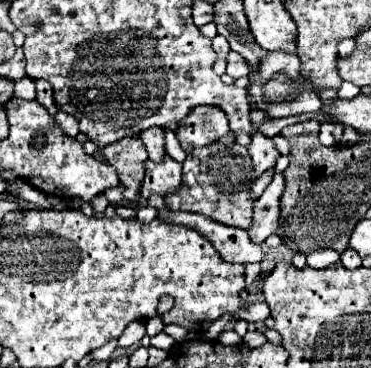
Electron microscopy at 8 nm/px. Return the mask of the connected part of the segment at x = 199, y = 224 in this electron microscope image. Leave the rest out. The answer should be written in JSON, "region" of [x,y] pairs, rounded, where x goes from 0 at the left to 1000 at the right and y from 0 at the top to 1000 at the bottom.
{"region":[[[434,571],[429,576],[434,598],[472,603],[509,614],[531,630],[542,630],[596,690],[606,712],[623,717],[671,717],[671,712],[704,712],[709,707],[709,679],[704,668],[682,663],[666,641],[666,625],[606,614],[585,598],[553,592],[547,582],[526,576],[466,576],[466,571]]]}

